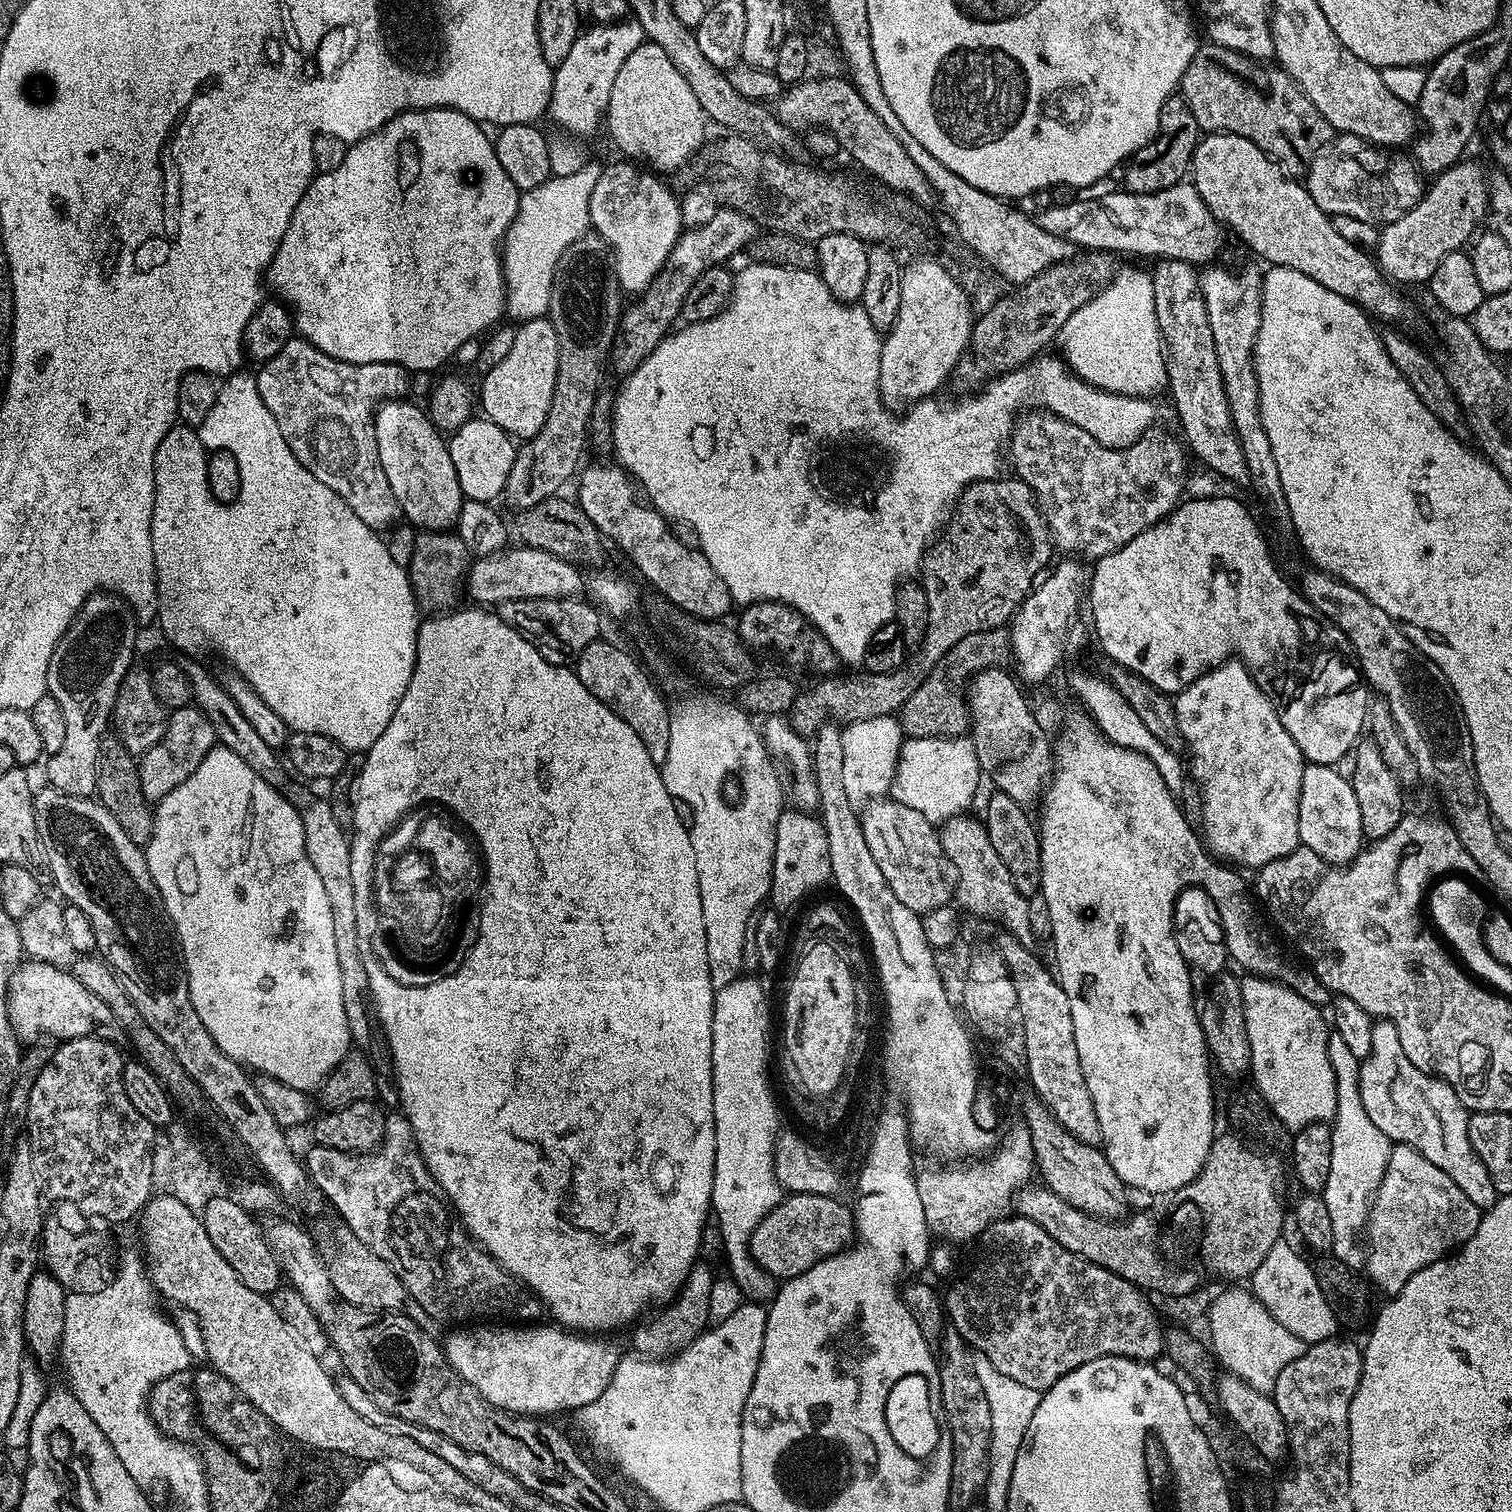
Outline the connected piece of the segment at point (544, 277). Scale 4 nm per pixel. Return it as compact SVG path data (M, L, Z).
M586 162L569 177L553 175L551 180L520 193L518 210L502 241L504 270L504 307L507 319L523 322L547 317L550 290L558 258L578 237L590 228L590 194L598 182L601 165Z

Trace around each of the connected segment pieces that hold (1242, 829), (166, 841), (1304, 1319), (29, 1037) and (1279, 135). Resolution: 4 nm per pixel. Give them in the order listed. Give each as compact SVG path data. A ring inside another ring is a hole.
M1236 658L1225 660L1193 684L1187 684L1175 697L1174 705L1180 739L1192 755L1190 776L1200 783L1207 847L1217 857L1233 860L1228 861L1233 865L1245 864L1251 870L1258 870L1301 846L1298 806L1306 761L1298 750L1298 742L1282 726L1271 698L1260 689L1248 665Z
M217 746L210 749L198 770L194 770L194 774L190 774L182 786L163 796L155 805L152 837L147 842L146 855L164 911L174 925L184 968L188 971L190 1000L194 1002L194 1010L198 1010L202 1024L206 1030L210 1030L214 1042L231 1060L253 1073L274 1078L305 1094L319 1089L324 1079L344 1061L353 1043L346 1006L342 1002L342 970L338 970L338 949L334 947L334 910L330 910L326 886L322 886L322 878L318 878L318 870L314 870L314 862L310 862L306 854L306 834L302 830L299 810L277 788L254 774L254 770L250 770L250 766L246 766L238 754Z
M1282 1238L1270 1246L1270 1254L1262 1258L1262 1266L1250 1278L1250 1291L1255 1294L1270 1310L1274 1320L1282 1322L1286 1330L1298 1334L1305 1345L1311 1346L1319 1340L1331 1340L1337 1335L1338 1317L1333 1312L1322 1286L1318 1286L1315 1267L1307 1264L1290 1245Z
M25 959L16 967L9 981L8 1017L21 1045L36 1044L43 1036L49 1036L55 1042L67 1042L94 1036L98 1040L120 1042L126 1033L119 1018L112 1013L110 1006L86 990L82 982L71 971L52 968L37 960Z
M1211 42L1205 43L1194 54L1186 74L1180 79L1179 91L1185 103L1188 104L1197 124L1205 133L1229 132L1235 136L1246 138L1257 144L1266 155L1277 161L1289 176L1300 178L1305 175L1305 165L1312 157L1323 152L1334 139L1334 130L1322 114L1306 98L1306 94L1292 77L1279 66L1265 66L1251 56L1243 56L1229 48L1223 48Z

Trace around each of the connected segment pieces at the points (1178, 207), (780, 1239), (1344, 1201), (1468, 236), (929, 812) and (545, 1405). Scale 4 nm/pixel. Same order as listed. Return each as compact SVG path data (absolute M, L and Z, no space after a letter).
M1179 182L1156 193L1135 194L1120 190L1096 196L1093 200L1056 204L1038 216L1038 222L1050 234L1068 240L1074 246L1082 246L1084 250L1109 254L1133 252L1136 256L1186 260L1193 266L1215 261L1224 244L1225 229L1221 221L1209 210L1191 182Z
M809 1192L785 1195L752 1231L751 1259L773 1278L791 1278L843 1252L853 1243L856 1217L849 1205L836 1199L840 1198Z
M1336 1031L1327 1040L1327 1054L1336 1080L1336 1114L1331 1129L1331 1164L1323 1198L1330 1212L1333 1226L1333 1255L1351 1268L1361 1269L1366 1262L1363 1247L1358 1246L1358 1234L1365 1229L1372 1199L1384 1177L1386 1162L1392 1149L1392 1141L1370 1121L1360 1092L1360 1065L1346 1042Z
M1457 162L1444 169L1402 218L1379 229L1374 259L1389 281L1397 285L1423 285L1432 279L1434 270L1438 270L1438 262L1442 262L1446 254L1461 251L1464 243L1468 244L1473 239L1476 219L1483 208L1485 211L1489 207L1488 185L1486 172L1476 164L1464 163Z
M967 735L963 736L913 736L905 739L900 747L900 757L896 767L896 779L890 789L891 795L900 804L918 810L927 820L943 822L951 816L961 815L964 808L976 796L976 787L980 784L982 769L976 753L975 743Z
M532 1322L529 1328L519 1328L516 1324L500 1324L497 1328L476 1328L480 1326L468 1326L465 1332L452 1332L448 1336L448 1341L443 1341L445 1357L448 1364L462 1378L469 1380L471 1384L476 1385L476 1389L485 1396L496 1408L502 1408L506 1412L513 1414L527 1414L532 1418L548 1418L551 1417L551 1412L568 1412L578 1410L582 1406L586 1406L590 1402L594 1402L594 1398L598 1398L598 1394L602 1394L602 1390L606 1390L606 1386L610 1382L610 1378L614 1374L614 1370L618 1366L618 1362L622 1359L622 1352L616 1344L611 1344L610 1341L604 1340L608 1338L589 1338L584 1334L577 1334L575 1331L569 1330L563 1326L557 1326L555 1323L547 1322L548 1324L536 1324L540 1322Z

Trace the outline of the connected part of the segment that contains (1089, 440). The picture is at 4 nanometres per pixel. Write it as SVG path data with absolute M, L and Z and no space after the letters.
M1036 412L1013 427L1010 464L1016 467L1015 475L1025 480L1036 493L1036 499L1050 521L1050 532L1057 545L1069 544L1076 552L1099 558L1126 546L1130 538L1147 530L1148 525L1163 520L1176 507L1181 499L1180 491L1184 488L1185 449L1179 439L1148 434L1134 441L1129 448L1107 448L1069 420Z

